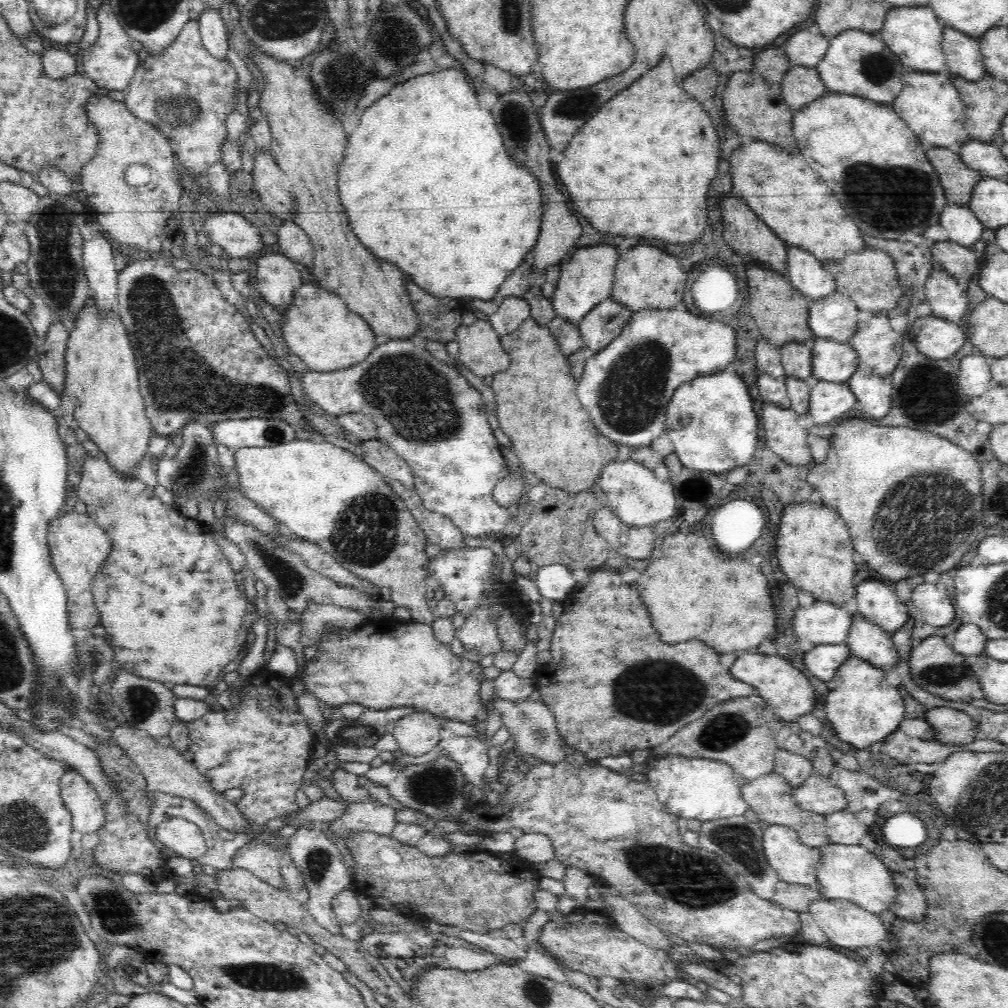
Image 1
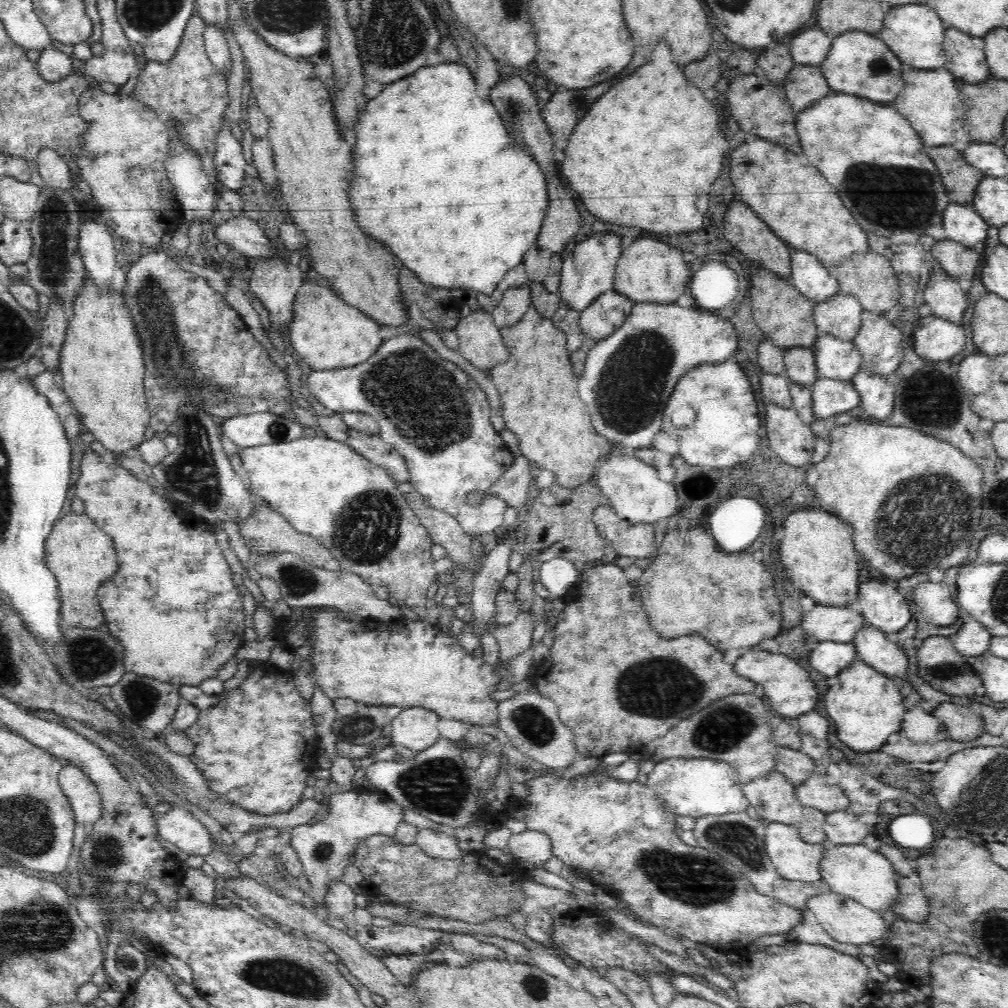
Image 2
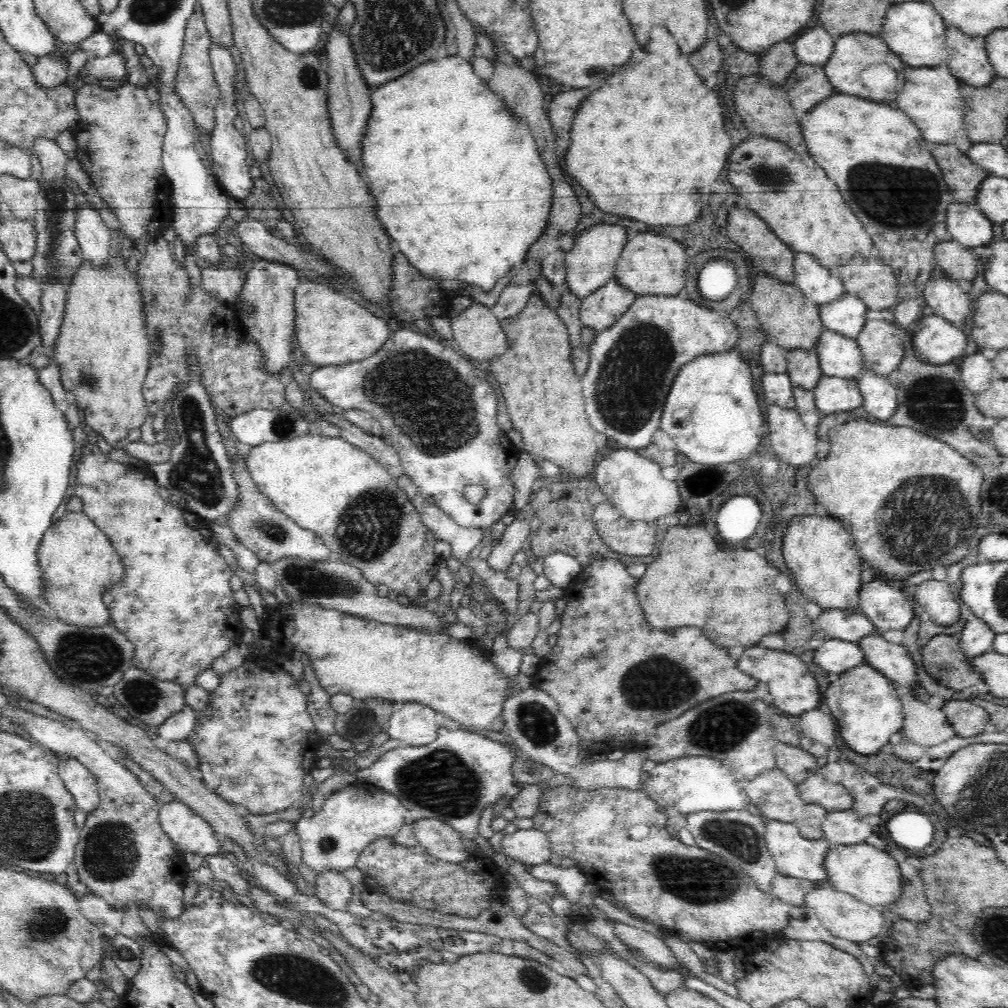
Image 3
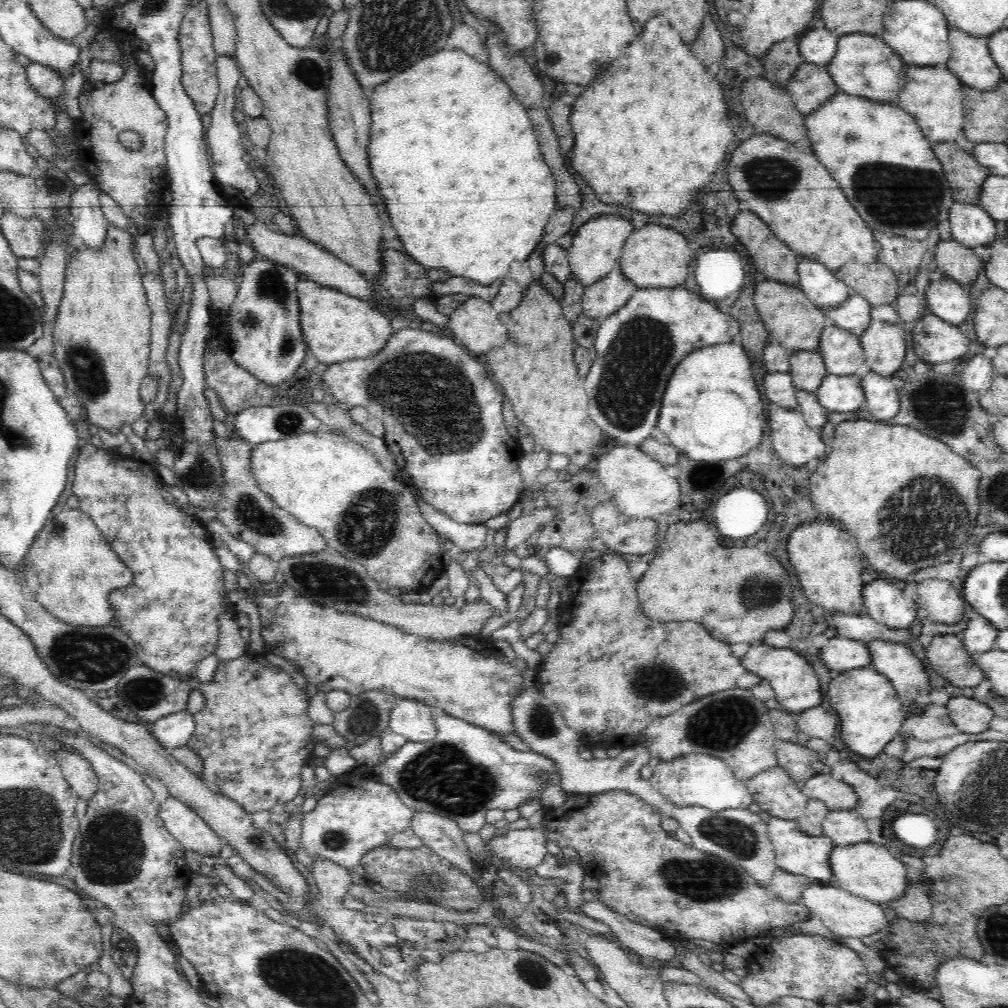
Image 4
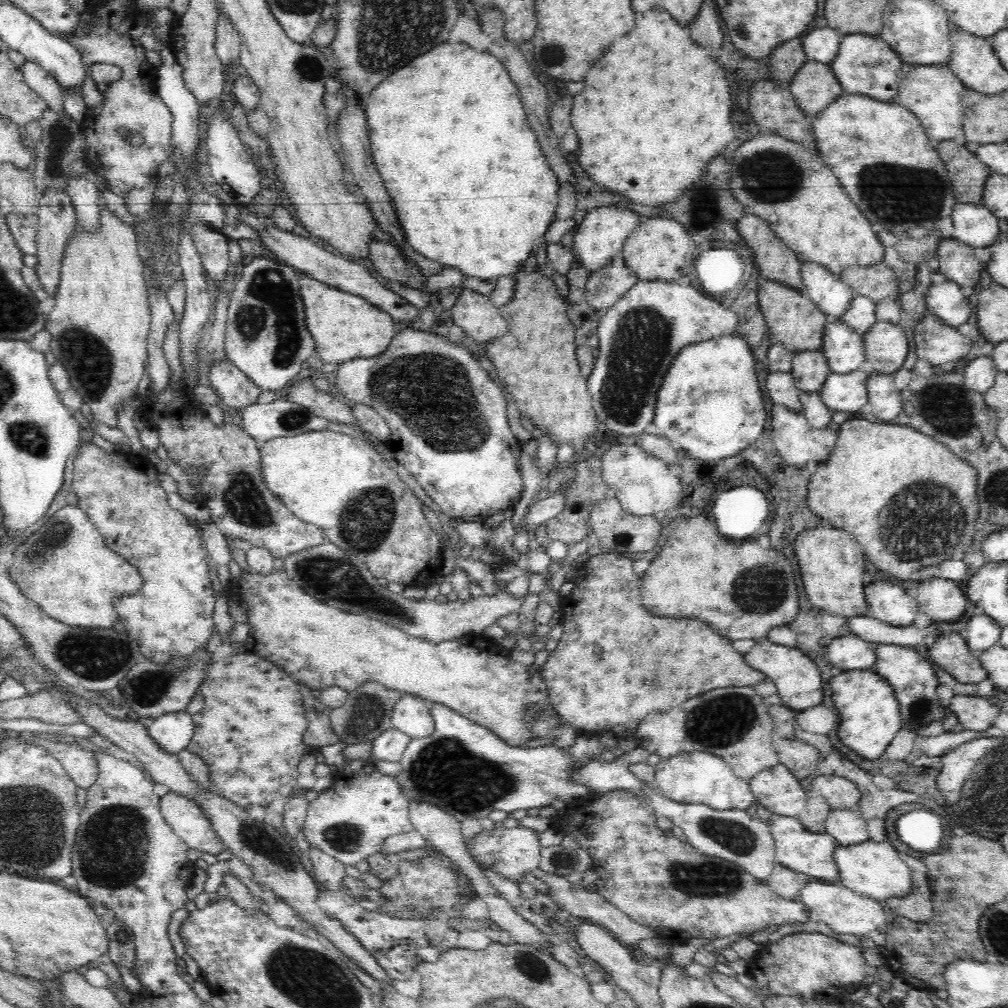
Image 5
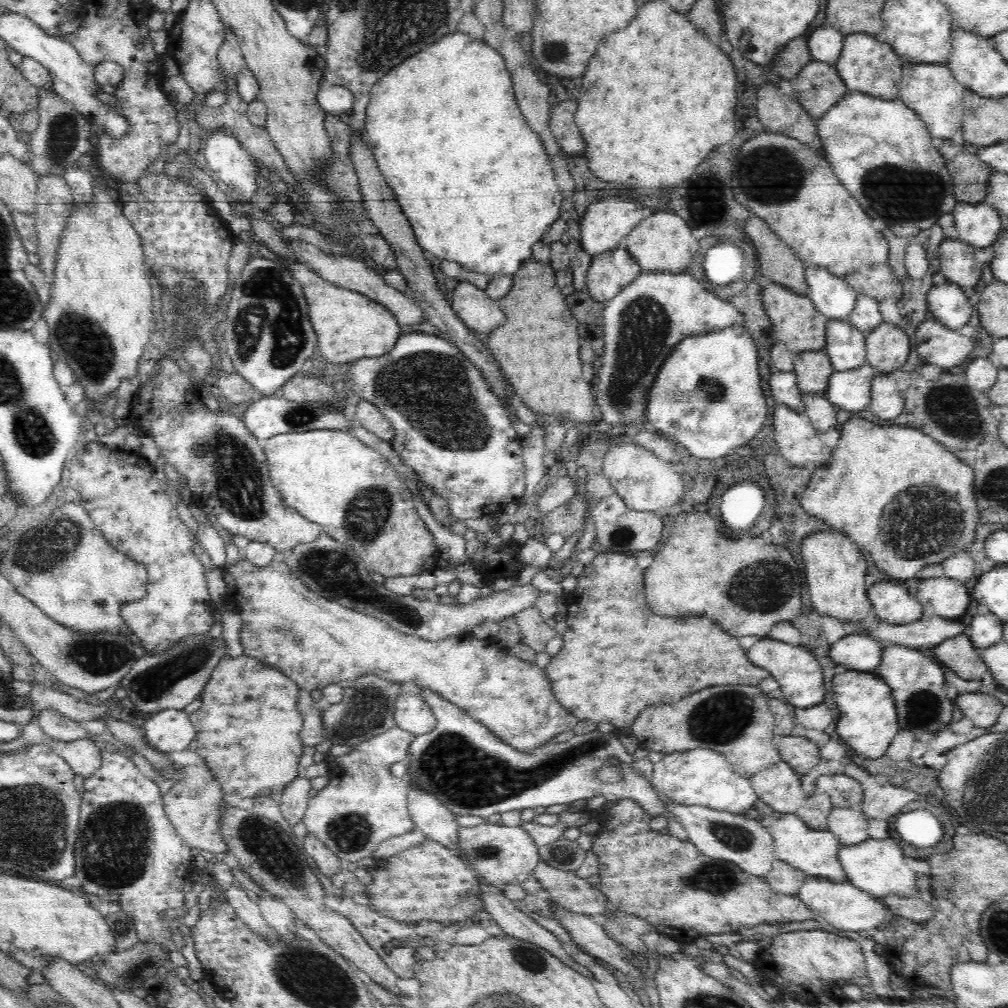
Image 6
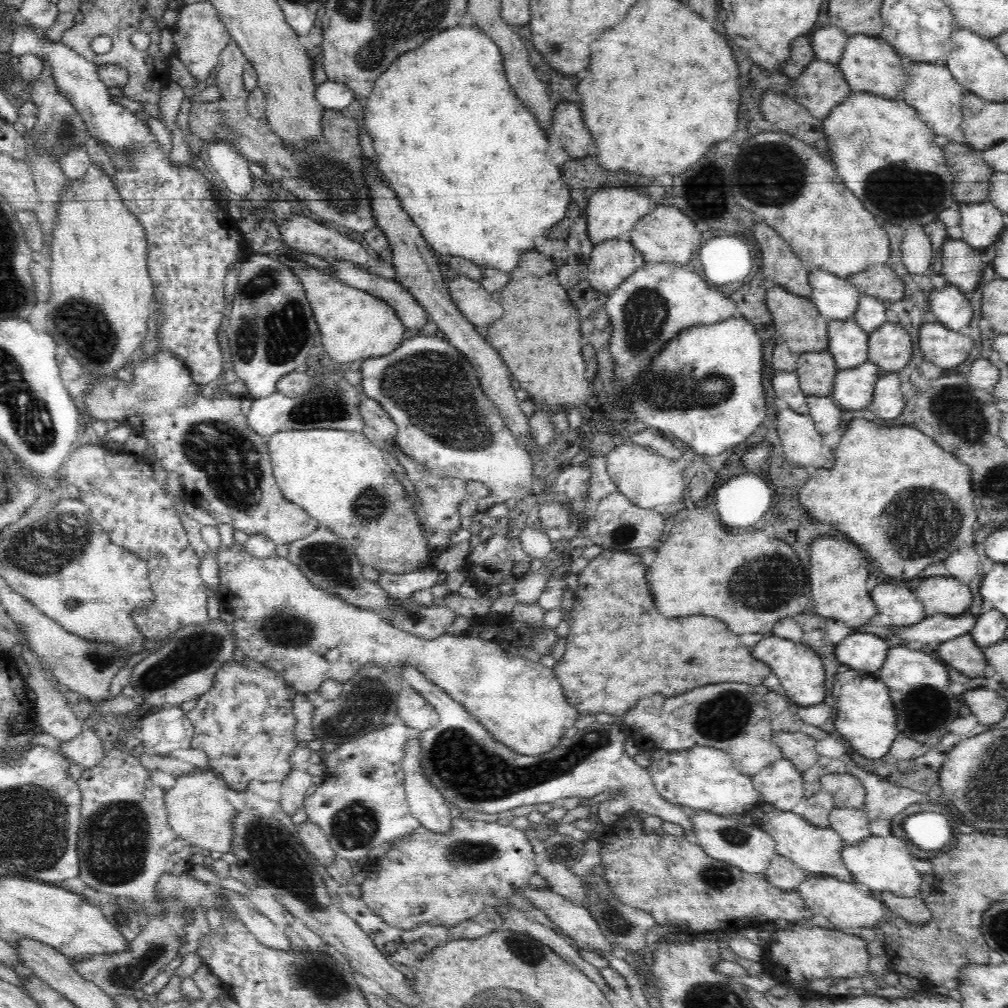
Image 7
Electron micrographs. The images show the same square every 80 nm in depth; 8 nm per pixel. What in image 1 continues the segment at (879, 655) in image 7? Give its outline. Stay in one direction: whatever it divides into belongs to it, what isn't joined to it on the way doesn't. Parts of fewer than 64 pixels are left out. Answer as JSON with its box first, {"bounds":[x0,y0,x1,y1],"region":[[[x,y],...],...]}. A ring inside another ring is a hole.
{"bounds":[804,642,852,682],"region":[[[845,642],[820,644],[806,648],[812,648],[812,650],[804,656],[804,666],[806,666],[806,670],[810,670],[822,682],[833,680],[840,665],[844,664],[852,656]]]}

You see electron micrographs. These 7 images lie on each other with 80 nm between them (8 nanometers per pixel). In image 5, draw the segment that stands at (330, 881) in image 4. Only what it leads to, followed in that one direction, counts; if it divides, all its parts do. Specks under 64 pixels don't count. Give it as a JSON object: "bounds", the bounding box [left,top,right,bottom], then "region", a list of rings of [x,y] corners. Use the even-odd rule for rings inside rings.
{"bounds":[306,846,347,893],"region":[[[312,846],[306,856],[314,866],[314,878],[328,890],[328,893],[340,892],[344,878],[347,876],[344,864]]]}

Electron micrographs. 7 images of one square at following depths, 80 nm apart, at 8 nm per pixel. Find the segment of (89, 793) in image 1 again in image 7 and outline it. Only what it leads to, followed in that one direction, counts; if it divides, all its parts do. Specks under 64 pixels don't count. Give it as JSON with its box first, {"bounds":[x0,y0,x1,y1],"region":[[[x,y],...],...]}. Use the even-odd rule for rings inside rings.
{"bounds":[60,728,107,769],"region":[[[92,728],[82,731],[68,742],[61,742],[60,752],[66,754],[73,764],[83,769],[92,768],[104,758],[107,744],[98,737]]]}

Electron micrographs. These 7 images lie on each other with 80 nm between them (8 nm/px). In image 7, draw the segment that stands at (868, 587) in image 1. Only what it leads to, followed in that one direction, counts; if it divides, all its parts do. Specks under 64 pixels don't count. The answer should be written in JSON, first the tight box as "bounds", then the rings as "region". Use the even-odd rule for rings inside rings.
{"bounds":[869,583,927,627],"region":[[[879,583],[869,592],[869,595],[877,606],[877,613],[890,616],[891,626],[907,627],[927,617],[924,605],[918,600],[916,593],[912,593],[907,587]]]}

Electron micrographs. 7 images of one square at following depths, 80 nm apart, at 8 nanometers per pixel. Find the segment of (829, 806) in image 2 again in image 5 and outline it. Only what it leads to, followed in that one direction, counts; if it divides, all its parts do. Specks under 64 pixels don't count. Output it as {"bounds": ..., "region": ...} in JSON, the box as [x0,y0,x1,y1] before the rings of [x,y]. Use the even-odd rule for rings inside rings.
{"bounds":[810,775,862,809],"region":[[[820,775],[810,784],[811,794],[823,796],[832,809],[849,809],[860,802],[862,793],[852,779]]]}

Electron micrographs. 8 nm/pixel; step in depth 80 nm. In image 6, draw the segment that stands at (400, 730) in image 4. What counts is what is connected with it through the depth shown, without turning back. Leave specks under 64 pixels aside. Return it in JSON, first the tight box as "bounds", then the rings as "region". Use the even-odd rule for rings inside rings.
{"bounds":[395,690,437,735],"region":[[[405,690],[396,699],[395,724],[416,735],[423,735],[435,729],[437,720],[430,705],[415,690]]]}

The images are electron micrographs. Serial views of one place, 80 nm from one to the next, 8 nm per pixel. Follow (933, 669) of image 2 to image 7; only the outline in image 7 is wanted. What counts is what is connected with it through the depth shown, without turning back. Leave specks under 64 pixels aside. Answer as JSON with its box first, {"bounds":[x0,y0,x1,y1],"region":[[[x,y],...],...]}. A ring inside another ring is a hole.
{"bounds":[936,633,988,678],"region":[[[971,633],[939,644],[936,654],[948,668],[956,668],[960,674],[966,674],[970,678],[984,674],[988,666],[983,653],[984,647],[976,644]]]}

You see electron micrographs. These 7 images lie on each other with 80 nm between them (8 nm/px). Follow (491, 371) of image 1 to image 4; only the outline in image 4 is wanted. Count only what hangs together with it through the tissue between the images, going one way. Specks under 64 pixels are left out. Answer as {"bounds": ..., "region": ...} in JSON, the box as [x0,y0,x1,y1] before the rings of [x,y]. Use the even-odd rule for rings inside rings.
{"bounds":[449,296,508,358],"region":[[[477,296],[470,298],[460,306],[456,307],[454,312],[449,315],[449,328],[452,330],[452,340],[456,345],[463,346],[469,353],[482,358],[484,354],[493,349],[504,347],[508,339],[508,329],[499,319],[499,313],[492,308],[487,300],[482,300]]]}

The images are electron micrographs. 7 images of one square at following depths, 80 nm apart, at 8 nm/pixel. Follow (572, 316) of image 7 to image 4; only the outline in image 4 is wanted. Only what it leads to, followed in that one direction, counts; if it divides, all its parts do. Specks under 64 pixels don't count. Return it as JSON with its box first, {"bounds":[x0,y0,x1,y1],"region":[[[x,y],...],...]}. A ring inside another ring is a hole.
{"bounds":[483,281,602,469],"region":[[[539,281],[524,287],[524,296],[516,310],[499,313],[499,319],[508,329],[508,339],[504,347],[493,349],[483,355],[488,362],[488,371],[494,383],[504,388],[503,394],[510,400],[512,410],[519,422],[528,428],[528,434],[520,436],[519,445],[524,454],[536,449],[550,454],[566,454],[574,466],[585,469],[592,462],[592,450],[602,438],[602,429],[598,428],[588,413],[587,392],[582,386],[582,378],[574,366],[573,327],[564,318],[561,302],[547,291]]]}

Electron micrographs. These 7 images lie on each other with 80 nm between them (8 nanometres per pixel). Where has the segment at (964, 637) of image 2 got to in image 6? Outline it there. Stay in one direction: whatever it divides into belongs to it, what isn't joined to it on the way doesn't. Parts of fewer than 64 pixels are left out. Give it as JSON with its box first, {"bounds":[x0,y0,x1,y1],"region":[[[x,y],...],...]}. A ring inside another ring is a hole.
{"bounds":[964,612,1004,650],"region":[[[990,612],[974,617],[964,634],[978,650],[981,650],[1002,641],[1003,628],[1004,622]]]}

